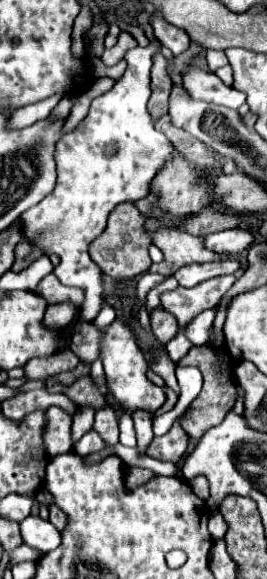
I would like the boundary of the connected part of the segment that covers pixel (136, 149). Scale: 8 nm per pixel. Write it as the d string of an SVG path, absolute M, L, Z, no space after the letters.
M152 41L148 47L134 47L126 53L128 69L114 83L114 87L96 97L90 105L90 111L86 119L68 135L64 135L56 145L56 165L58 165L58 181L50 195L46 195L36 207L24 211L18 219L18 225L22 227L24 241L30 241L34 247L38 247L44 255L56 255L60 259L58 267L54 269L56 277L64 285L74 285L84 289L84 301L80 305L78 319L80 321L92 321L102 305L104 305L104 285L102 285L102 271L88 255L88 245L106 229L106 221L110 211L124 201L138 201L148 195L150 183L156 175L156 171L170 159L172 143L166 139L164 133L158 133L154 129L154 119L150 117L146 109L146 101L150 97L150 67L152 67L152 55L160 51L158 41Z

